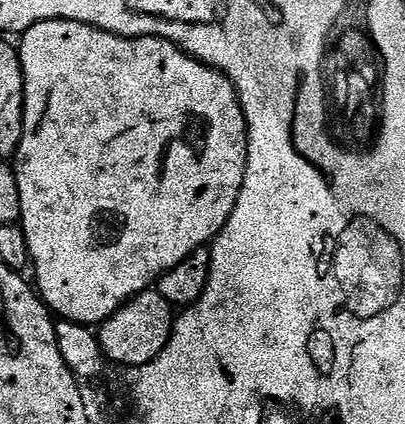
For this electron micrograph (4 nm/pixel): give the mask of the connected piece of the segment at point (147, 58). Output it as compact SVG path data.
M41 21L21 34L20 41L22 45L17 46L17 51L26 76L26 110L24 135L16 154L19 160L16 176L22 212L20 224L28 239L33 280L51 314L63 321L98 327L127 301L147 292L163 273L188 259L197 249L209 246L228 223L246 174L250 143L250 135L246 132L246 115L236 87L224 73L188 56L179 45L159 37L121 37L88 23Z

